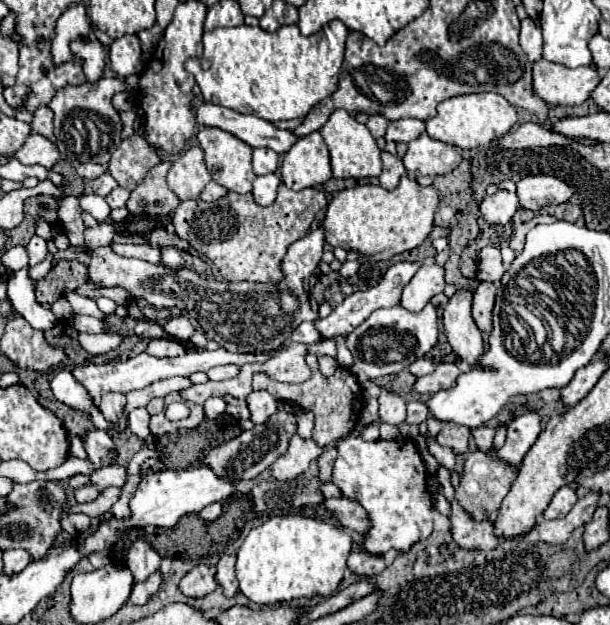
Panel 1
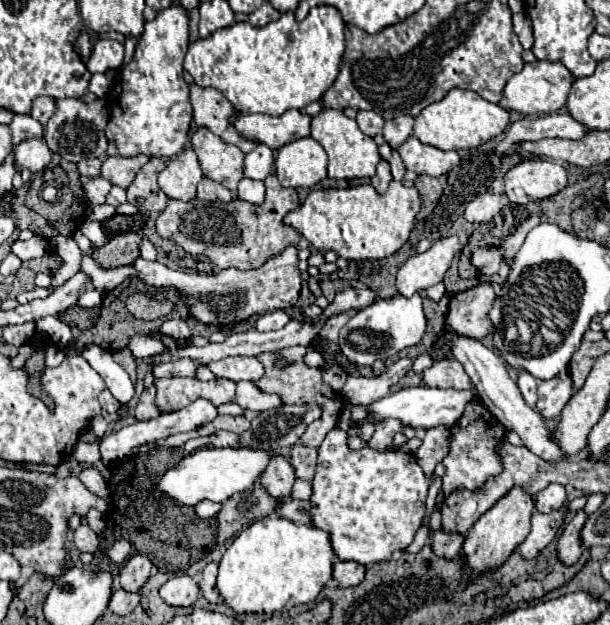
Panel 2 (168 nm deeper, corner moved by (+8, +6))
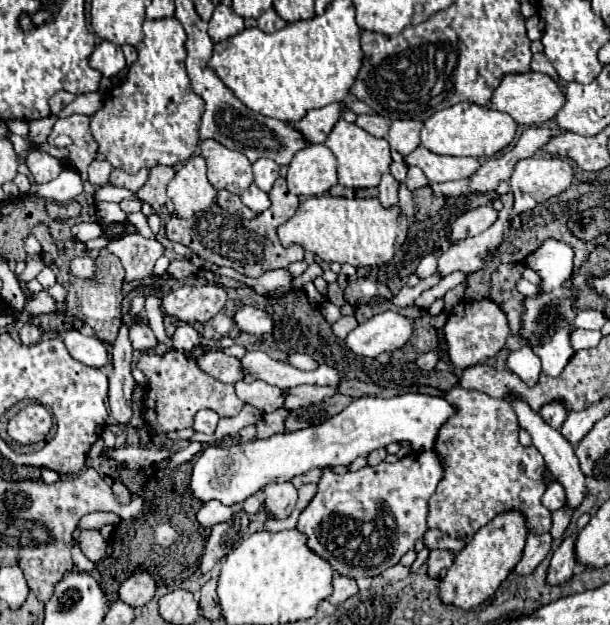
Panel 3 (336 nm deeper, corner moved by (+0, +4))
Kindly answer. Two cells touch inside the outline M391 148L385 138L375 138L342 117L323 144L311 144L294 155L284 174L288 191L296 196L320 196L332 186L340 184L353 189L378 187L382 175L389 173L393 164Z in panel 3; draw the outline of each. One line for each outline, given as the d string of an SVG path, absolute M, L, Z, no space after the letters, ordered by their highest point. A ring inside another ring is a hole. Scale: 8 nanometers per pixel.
M342 117L326 138L325 145L332 150L337 158L337 181L342 186L353 189L378 187L382 175L389 173L393 164L390 157L391 148L385 138L375 138L356 126L348 123Z
M311 144L294 155L284 174L288 191L296 196L320 196L337 181L337 158L323 144Z

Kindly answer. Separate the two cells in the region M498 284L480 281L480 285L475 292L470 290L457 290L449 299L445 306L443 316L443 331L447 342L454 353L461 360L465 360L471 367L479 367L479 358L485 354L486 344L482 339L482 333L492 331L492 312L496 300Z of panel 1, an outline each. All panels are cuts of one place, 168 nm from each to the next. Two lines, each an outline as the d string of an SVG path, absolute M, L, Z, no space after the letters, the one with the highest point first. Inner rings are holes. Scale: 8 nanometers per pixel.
M480 281L480 285L473 292L471 313L480 332L492 331L492 309L495 305L498 287L498 284Z
M457 290L445 306L443 331L447 342L461 360L471 367L479 367L479 358L485 354L486 344L482 333L472 318L470 290Z

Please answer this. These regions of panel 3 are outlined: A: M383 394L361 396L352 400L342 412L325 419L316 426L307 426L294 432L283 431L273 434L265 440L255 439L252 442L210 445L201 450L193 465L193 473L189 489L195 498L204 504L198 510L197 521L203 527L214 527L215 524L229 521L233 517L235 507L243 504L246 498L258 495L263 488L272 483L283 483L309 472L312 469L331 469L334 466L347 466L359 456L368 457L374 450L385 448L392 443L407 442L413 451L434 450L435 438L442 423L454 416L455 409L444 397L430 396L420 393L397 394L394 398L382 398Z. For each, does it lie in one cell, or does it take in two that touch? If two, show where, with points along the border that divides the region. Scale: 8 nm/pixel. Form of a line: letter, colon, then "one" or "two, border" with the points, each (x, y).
A: two, border (204, 503), (210, 499), (218, 499), (227, 505), (235, 506)

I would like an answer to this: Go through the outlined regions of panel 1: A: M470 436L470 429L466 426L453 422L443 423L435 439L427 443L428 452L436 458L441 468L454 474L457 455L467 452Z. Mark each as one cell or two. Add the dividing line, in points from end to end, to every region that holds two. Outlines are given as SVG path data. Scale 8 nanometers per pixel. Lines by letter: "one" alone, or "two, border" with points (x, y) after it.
A: two, border (433, 440), (448, 447), (456, 455)

